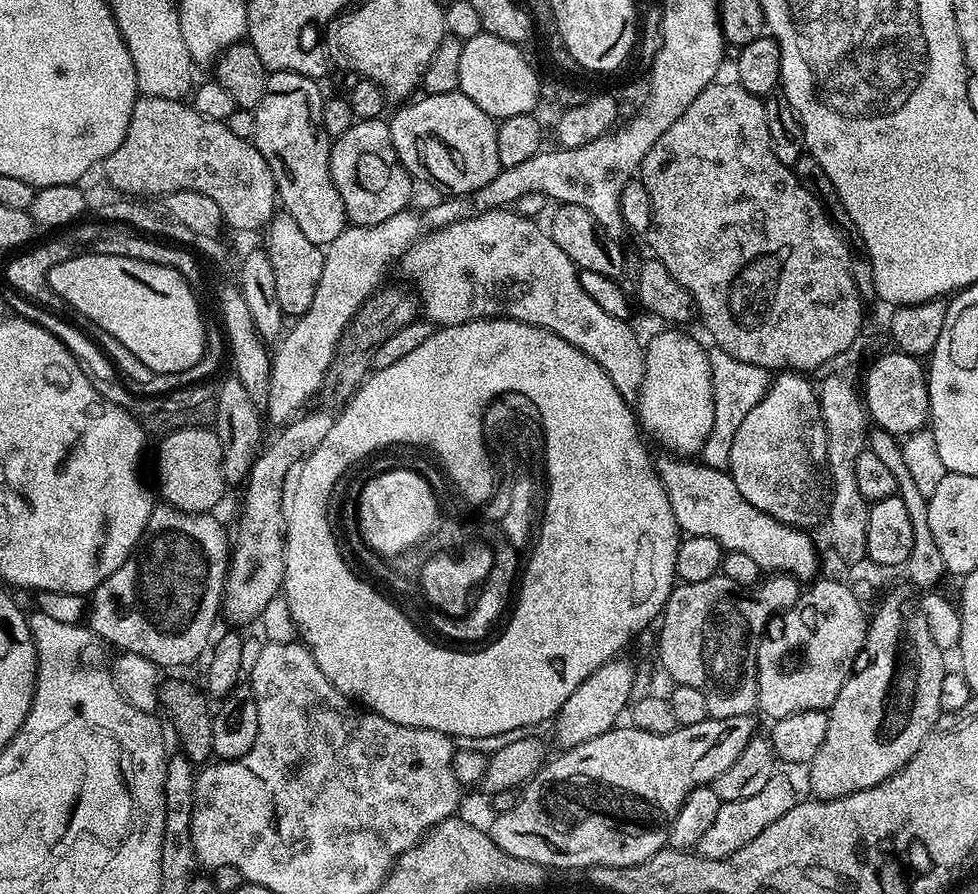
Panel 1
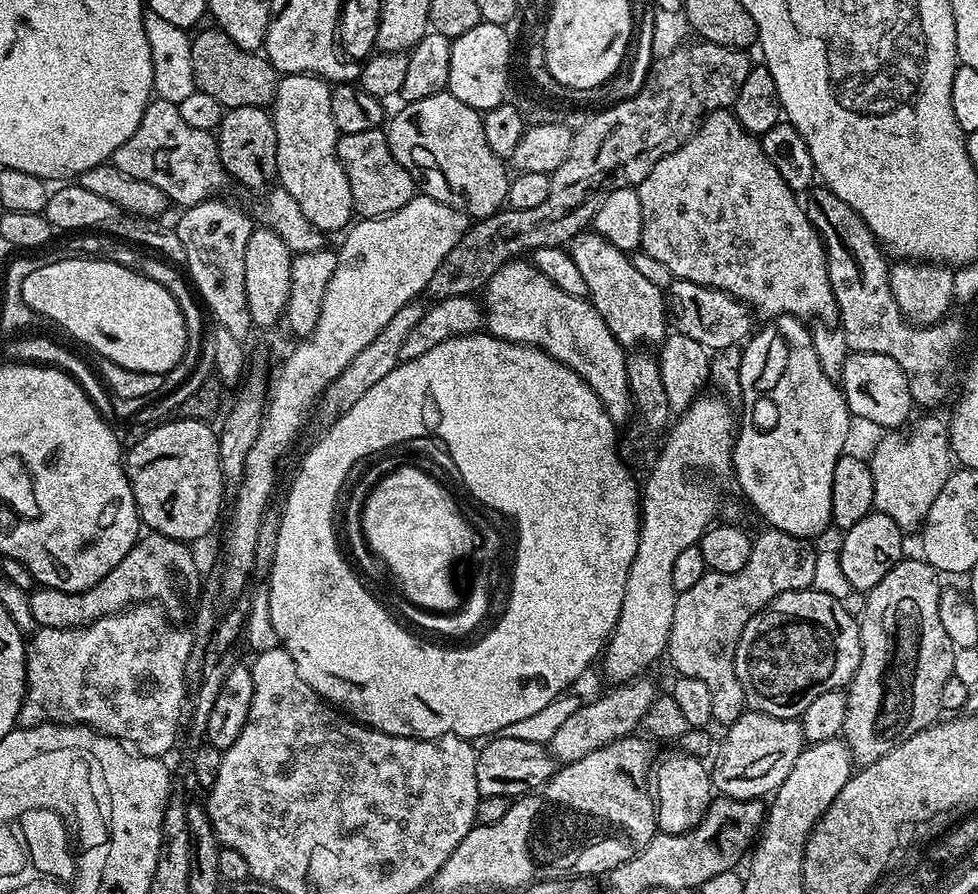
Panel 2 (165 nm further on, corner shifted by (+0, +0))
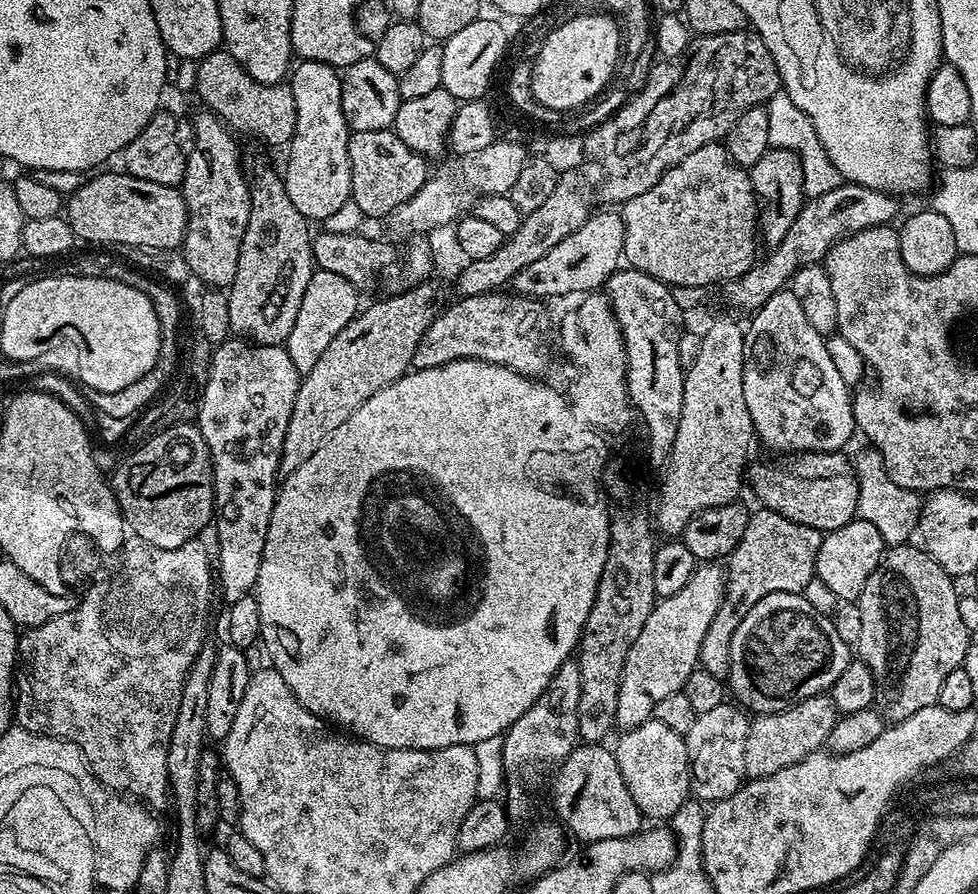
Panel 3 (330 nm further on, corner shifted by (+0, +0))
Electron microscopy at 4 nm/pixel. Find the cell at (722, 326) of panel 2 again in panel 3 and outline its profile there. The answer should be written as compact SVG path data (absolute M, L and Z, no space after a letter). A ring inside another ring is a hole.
M841 182L834 190L826 190L826 194L805 199L798 218L794 218L794 226L786 230L786 238L777 248L767 253L764 261L753 263L748 271L736 280L727 281L724 296L736 308L747 314L756 312L774 294L789 287L792 276L800 268L808 265L819 265L833 244L870 226L892 224L896 216L897 197L886 192L875 192L861 184Z

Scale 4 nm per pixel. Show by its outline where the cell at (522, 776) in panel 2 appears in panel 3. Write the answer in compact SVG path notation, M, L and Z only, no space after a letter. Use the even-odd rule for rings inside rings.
M581 743L550 776L552 804L560 815L559 823L580 842L589 844L606 838L633 836L642 828L640 811L622 778L622 770L618 770L615 751L604 747L608 746Z

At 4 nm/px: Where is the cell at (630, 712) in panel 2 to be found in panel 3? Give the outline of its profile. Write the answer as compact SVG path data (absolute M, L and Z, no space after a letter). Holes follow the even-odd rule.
M704 562L694 570L690 582L678 594L657 599L642 634L634 638L626 666L622 670L615 727L627 730L652 719L654 706L669 694L681 691L690 674L700 663L700 647L718 606L724 600L726 572L719 563Z

